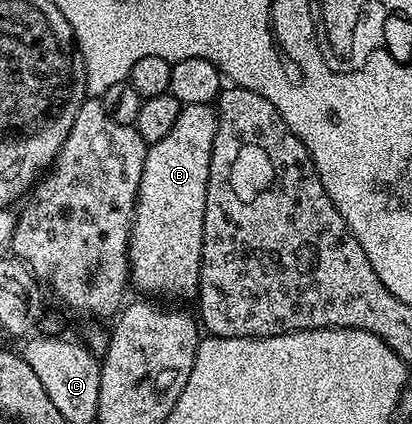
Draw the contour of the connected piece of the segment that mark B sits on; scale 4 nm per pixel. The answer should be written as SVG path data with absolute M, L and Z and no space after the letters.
M187 103L182 105L179 118L175 120L175 126L163 140L152 143L146 149L143 160L143 176L137 189L137 201L133 207L133 225L129 228L129 277L132 289L142 290L142 295L157 296L153 294L178 294L181 298L192 299L197 293L197 281L201 278L201 249L203 248L203 216L205 215L205 205L207 204L207 180L209 179L209 169L211 168L211 148L215 138L215 128L217 127L217 114L210 103Z

